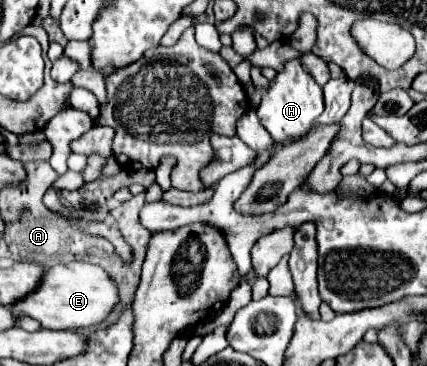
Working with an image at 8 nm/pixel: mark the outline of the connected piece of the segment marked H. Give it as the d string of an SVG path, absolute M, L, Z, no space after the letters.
M299 58L285 62L283 70L277 72L275 80L271 82L271 88L267 90L267 94L263 96L257 108L257 116L261 124L275 142L289 142L305 136L313 120L319 118L321 112L323 112L323 90L321 86L315 84L313 76L305 72L305 66L299 62Z

